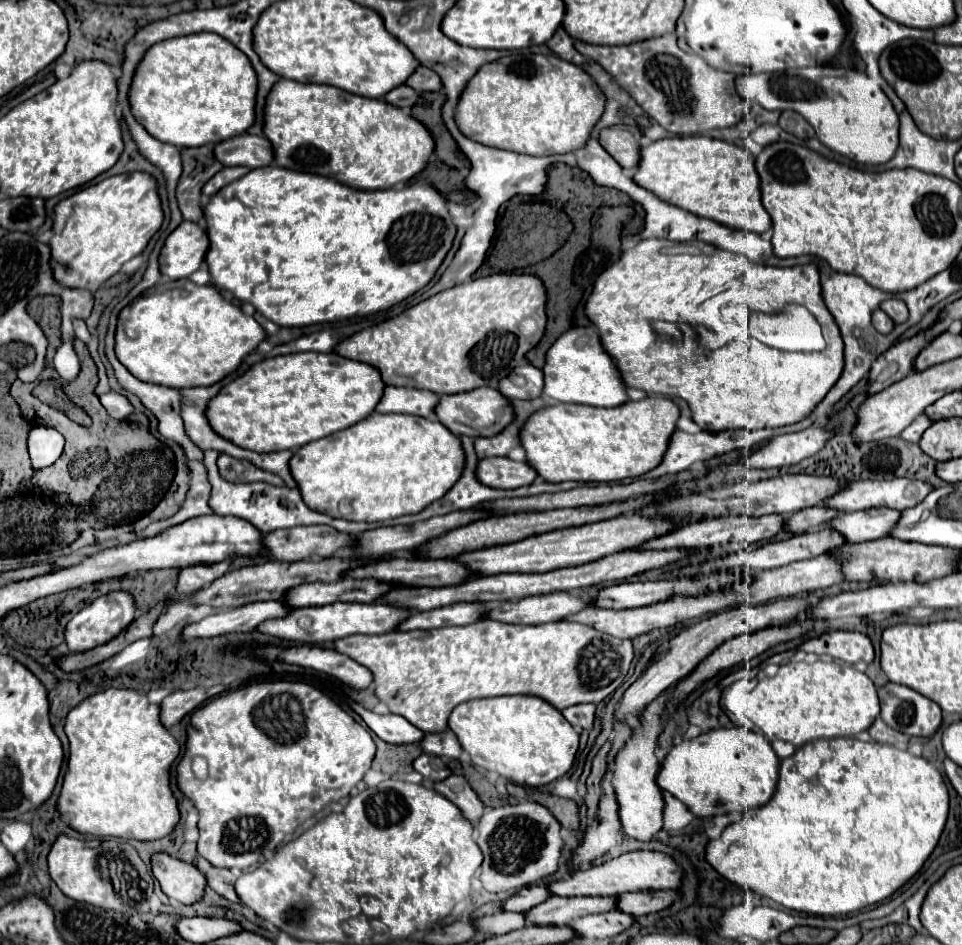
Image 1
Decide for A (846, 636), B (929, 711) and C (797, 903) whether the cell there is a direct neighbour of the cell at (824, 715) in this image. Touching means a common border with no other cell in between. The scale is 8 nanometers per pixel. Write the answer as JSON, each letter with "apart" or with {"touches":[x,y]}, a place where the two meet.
{"A":{"touches":[833,657]},"B":{"touches":[879,702]},"C":{"touches":[838,737]}}

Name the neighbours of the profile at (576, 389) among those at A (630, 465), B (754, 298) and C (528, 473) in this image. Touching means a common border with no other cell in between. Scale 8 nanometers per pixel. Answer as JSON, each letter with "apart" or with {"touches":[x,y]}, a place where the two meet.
{"A":{"touches":[590,405]},"B":{"touches":[610,355]},"C":"apart"}

